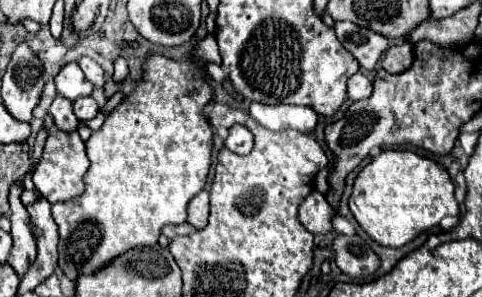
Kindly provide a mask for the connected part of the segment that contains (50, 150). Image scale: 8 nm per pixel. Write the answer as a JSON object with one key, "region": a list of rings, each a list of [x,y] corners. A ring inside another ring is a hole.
{"region":[[[56,132],[50,134],[46,144],[44,144],[44,154],[40,158],[40,164],[34,172],[34,186],[40,190],[40,194],[50,202],[66,202],[70,198],[76,198],[84,192],[84,174],[88,170],[88,156],[86,156],[86,148],[84,142],[80,140],[78,132]]]}

